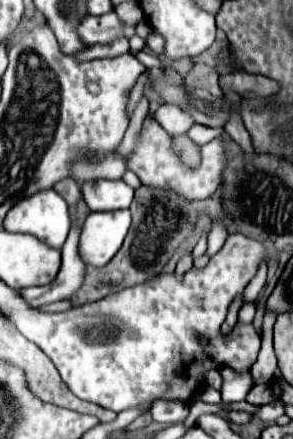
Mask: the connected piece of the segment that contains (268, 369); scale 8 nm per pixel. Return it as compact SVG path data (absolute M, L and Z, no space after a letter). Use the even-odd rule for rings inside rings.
M266 312L264 324L262 324L262 348L260 348L258 360L252 364L252 370L250 370L254 384L270 382L270 378L274 378L274 370L276 370L276 354L272 350L272 326L274 326L274 322L276 322L276 314Z

